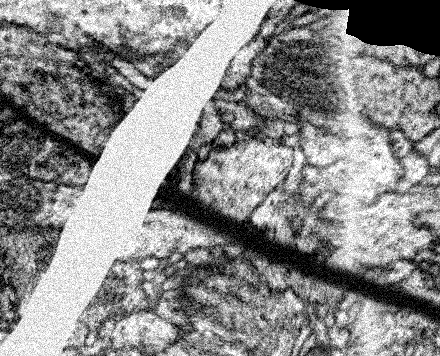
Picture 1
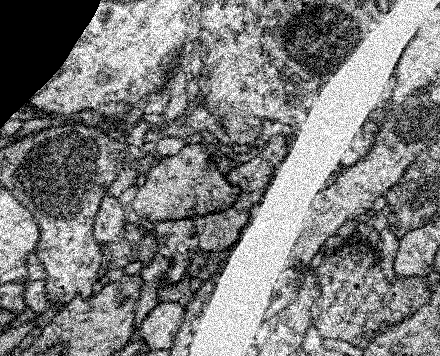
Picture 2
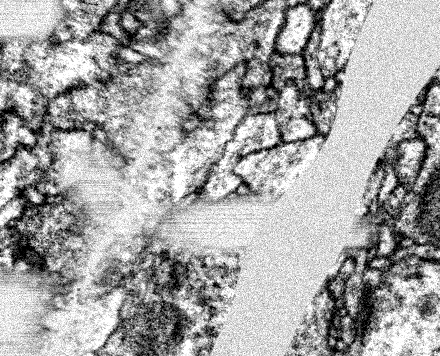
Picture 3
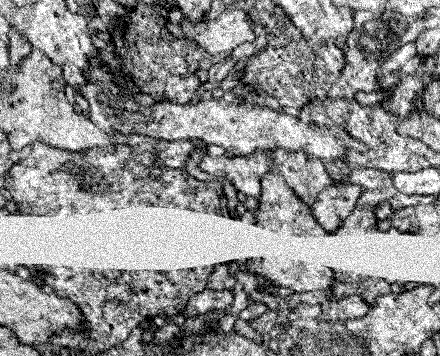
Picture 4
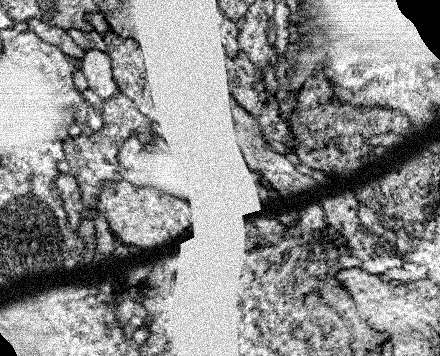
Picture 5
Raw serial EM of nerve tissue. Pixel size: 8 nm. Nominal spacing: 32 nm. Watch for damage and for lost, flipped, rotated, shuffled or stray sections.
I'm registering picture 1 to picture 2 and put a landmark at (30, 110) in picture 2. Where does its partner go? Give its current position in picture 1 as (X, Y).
(277, 11)

